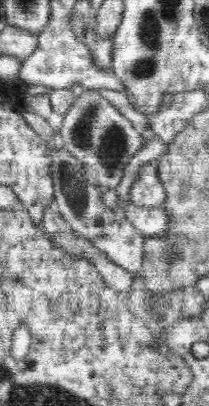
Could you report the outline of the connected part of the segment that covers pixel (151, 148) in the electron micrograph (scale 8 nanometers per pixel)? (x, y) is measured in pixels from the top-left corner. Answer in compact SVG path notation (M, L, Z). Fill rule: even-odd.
M95 90L84 91L73 102L64 115L58 134L51 128L49 120L40 115L24 112L24 120L49 147L54 201L63 219L79 236L105 252L111 261L139 276L146 237L135 230L131 222L127 222L124 207L131 202L130 185L137 179L141 166L163 155L168 150L168 144L159 137L145 140L141 136L141 128L129 122ZM100 187L116 190L118 210L105 206Z

